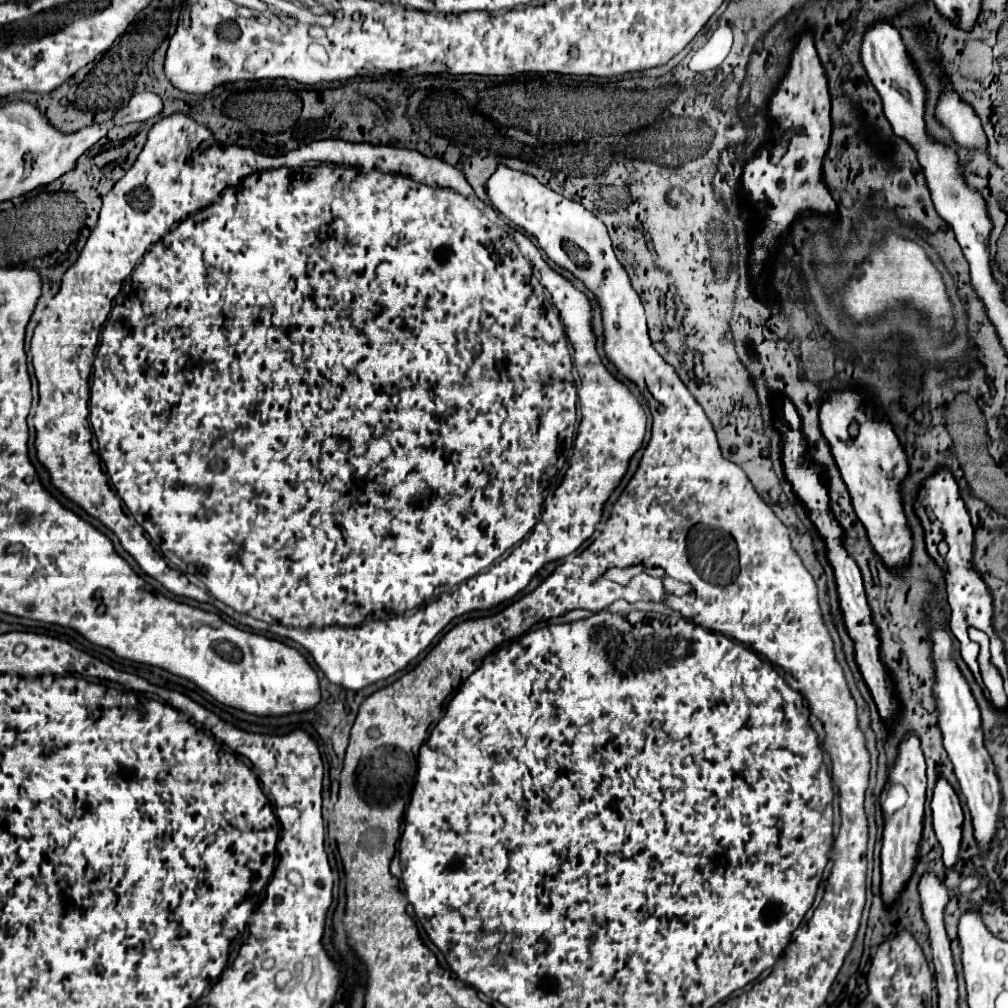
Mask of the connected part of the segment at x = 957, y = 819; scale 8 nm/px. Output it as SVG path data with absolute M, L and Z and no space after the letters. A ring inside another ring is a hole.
M942 778L938 780L934 790L932 812L936 838L942 846L942 862L946 868L952 868L958 862L958 850L962 840L962 806L960 796Z

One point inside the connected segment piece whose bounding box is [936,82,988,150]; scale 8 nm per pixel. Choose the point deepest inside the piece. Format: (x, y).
(957, 116)

